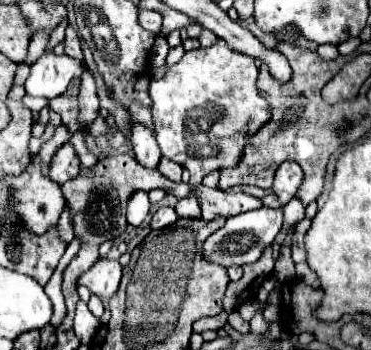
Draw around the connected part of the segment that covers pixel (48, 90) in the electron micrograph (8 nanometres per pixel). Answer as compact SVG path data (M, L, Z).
M54 50L44 52L32 66L30 76L24 84L26 92L32 96L46 96L48 100L62 94L72 78L80 78L84 72L84 62L74 60L66 54L54 54Z

